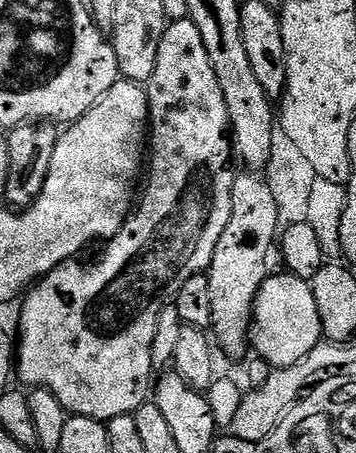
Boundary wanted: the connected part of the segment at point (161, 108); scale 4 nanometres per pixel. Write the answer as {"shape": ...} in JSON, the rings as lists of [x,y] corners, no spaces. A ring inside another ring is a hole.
{"shape":[[[190,19],[175,20],[167,23],[164,38],[160,38],[160,54],[156,54],[156,70],[152,70],[152,78],[144,85],[148,106],[150,107],[150,122],[148,125],[148,172],[146,189],[141,189],[140,199],[136,207],[126,217],[122,228],[109,241],[110,244],[102,252],[102,257],[95,264],[78,264],[77,259],[67,260],[56,266],[41,280],[37,281],[25,293],[21,301],[22,313],[18,316],[18,336],[16,332],[16,376],[31,389],[47,388],[66,408],[70,416],[87,416],[103,422],[117,416],[129,416],[140,405],[147,403],[152,392],[152,377],[156,369],[152,362],[152,338],[156,338],[156,322],[163,308],[175,299],[178,291],[193,275],[205,273],[212,262],[212,254],[216,254],[216,242],[220,242],[220,234],[224,234],[224,226],[228,226],[228,218],[232,218],[232,186],[236,169],[230,165],[232,160],[232,133],[228,106],[224,102],[224,94],[220,90],[220,82],[216,78],[216,70],[212,70],[212,62],[208,50],[204,50],[204,38],[200,38],[200,30]]]}

